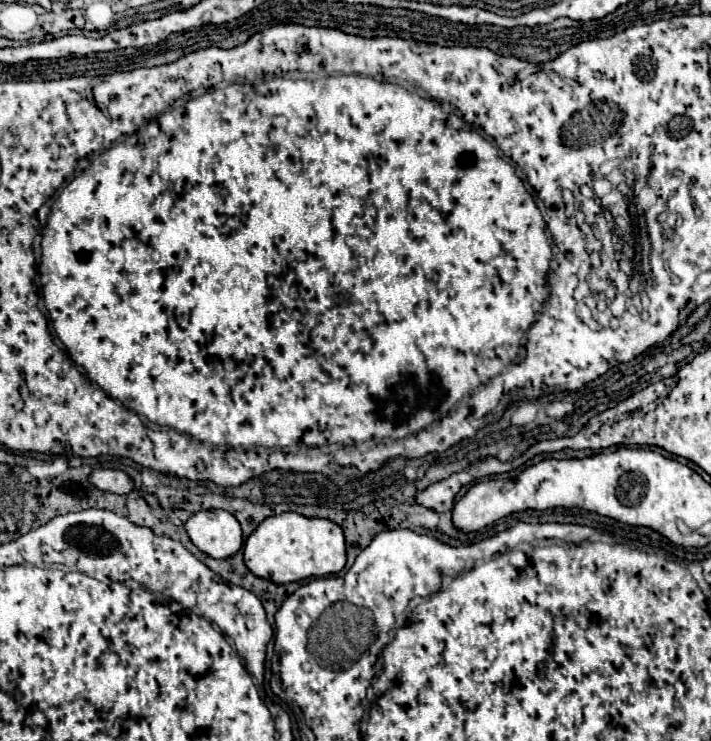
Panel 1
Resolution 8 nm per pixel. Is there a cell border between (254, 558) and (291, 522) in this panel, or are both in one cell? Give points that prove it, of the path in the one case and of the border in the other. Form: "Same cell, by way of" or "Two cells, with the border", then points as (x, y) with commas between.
Same cell, by way of (279, 547)

